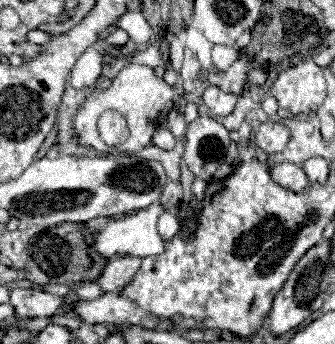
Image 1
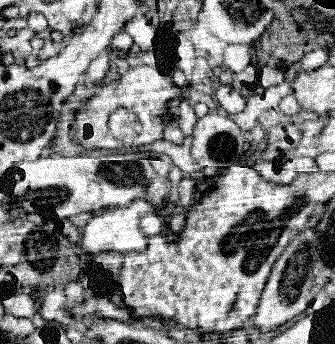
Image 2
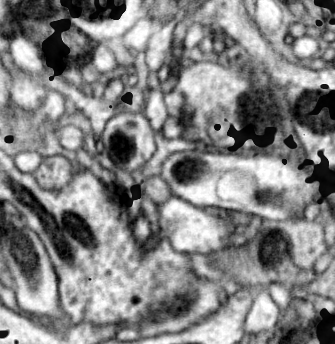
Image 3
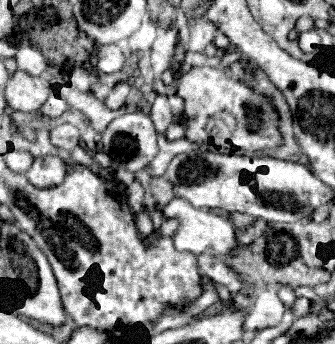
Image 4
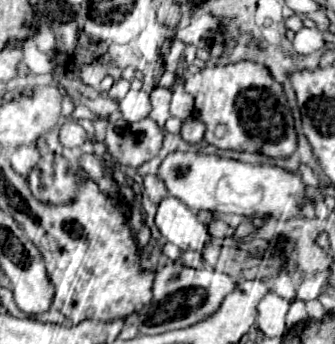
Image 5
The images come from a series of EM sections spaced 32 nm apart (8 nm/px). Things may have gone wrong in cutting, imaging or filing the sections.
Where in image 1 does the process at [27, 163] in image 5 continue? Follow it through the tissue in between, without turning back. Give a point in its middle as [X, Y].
[317, 170]

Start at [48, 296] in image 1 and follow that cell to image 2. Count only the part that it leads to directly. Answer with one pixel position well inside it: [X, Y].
[22, 305]

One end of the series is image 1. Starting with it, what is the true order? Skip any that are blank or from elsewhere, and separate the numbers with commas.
1, 2, 4, 3, 5

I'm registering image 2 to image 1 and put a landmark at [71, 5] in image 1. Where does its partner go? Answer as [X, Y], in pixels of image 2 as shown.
[87, 7]

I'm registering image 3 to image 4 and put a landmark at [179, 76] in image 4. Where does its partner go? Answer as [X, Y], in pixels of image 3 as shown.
[176, 72]

